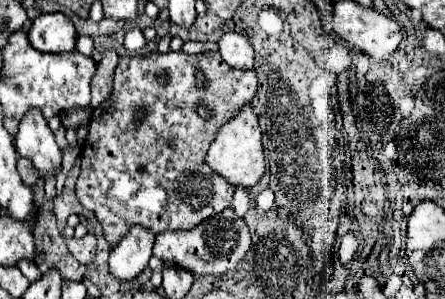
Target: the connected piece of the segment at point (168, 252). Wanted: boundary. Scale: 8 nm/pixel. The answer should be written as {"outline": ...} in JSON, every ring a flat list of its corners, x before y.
{"outline":[[232,208,220,212,218,216,212,216,210,220,204,220,198,224,198,228,190,232,162,232,162,236,156,236,156,244,152,254,162,260,164,266,172,264,176,268,188,270,194,276,220,276,228,270,234,270,236,264,246,256,250,248,250,230,242,218,234,214]]}

